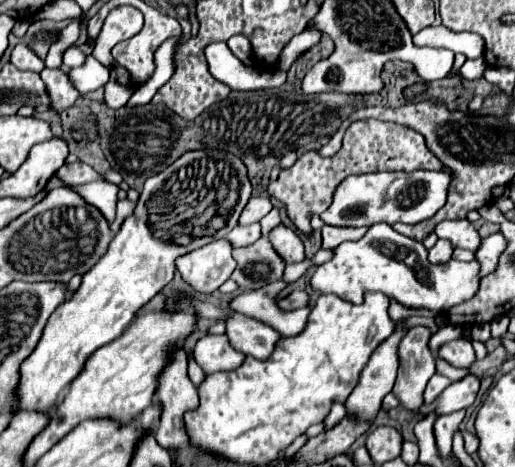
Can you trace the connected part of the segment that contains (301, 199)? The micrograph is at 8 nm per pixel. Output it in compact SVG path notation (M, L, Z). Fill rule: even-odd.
M364 119L352 123L346 129L342 149L334 157L320 157L318 151L308 151L298 157L298 161L282 169L280 177L270 183L268 191L272 197L282 201L288 209L288 217L302 233L310 233L310 215L322 213L332 203L336 185L348 175L376 173L376 171L416 171L416 169L442 169L442 163L430 153L424 137L410 127L402 127L393 122Z

